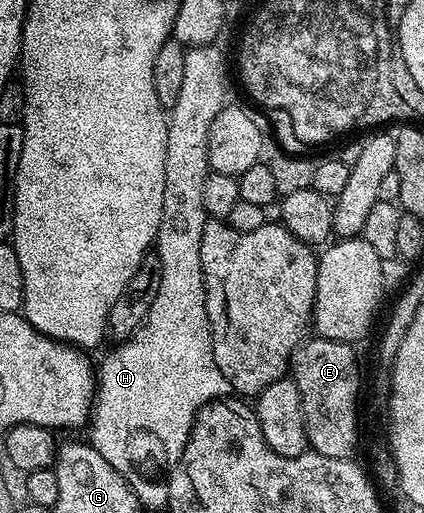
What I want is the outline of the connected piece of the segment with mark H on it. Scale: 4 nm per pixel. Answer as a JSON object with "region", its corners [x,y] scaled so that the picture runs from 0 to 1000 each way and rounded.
{"region":[[[514,84],[441,94],[436,105],[436,146],[427,183],[399,214],[394,236],[394,298],[389,300],[389,402],[380,417],[380,441],[370,462],[370,497],[380,511],[380,558],[370,558],[370,581],[351,596],[351,612],[337,634],[309,661],[271,674],[271,680],[229,710],[229,754],[224,784],[215,789],[217,873],[267,908],[267,916],[300,924],[314,912],[309,856],[325,842],[358,842],[384,864],[384,881],[403,901],[422,895],[446,862],[446,846],[460,828],[469,797],[505,780],[547,770],[545,747],[521,729],[512,698],[502,698],[502,667],[493,612],[483,596],[483,550],[474,526],[474,456],[493,427],[483,409],[483,347],[493,341],[498,318],[488,298],[493,246],[502,230],[521,222],[538,201],[535,117]]]}

